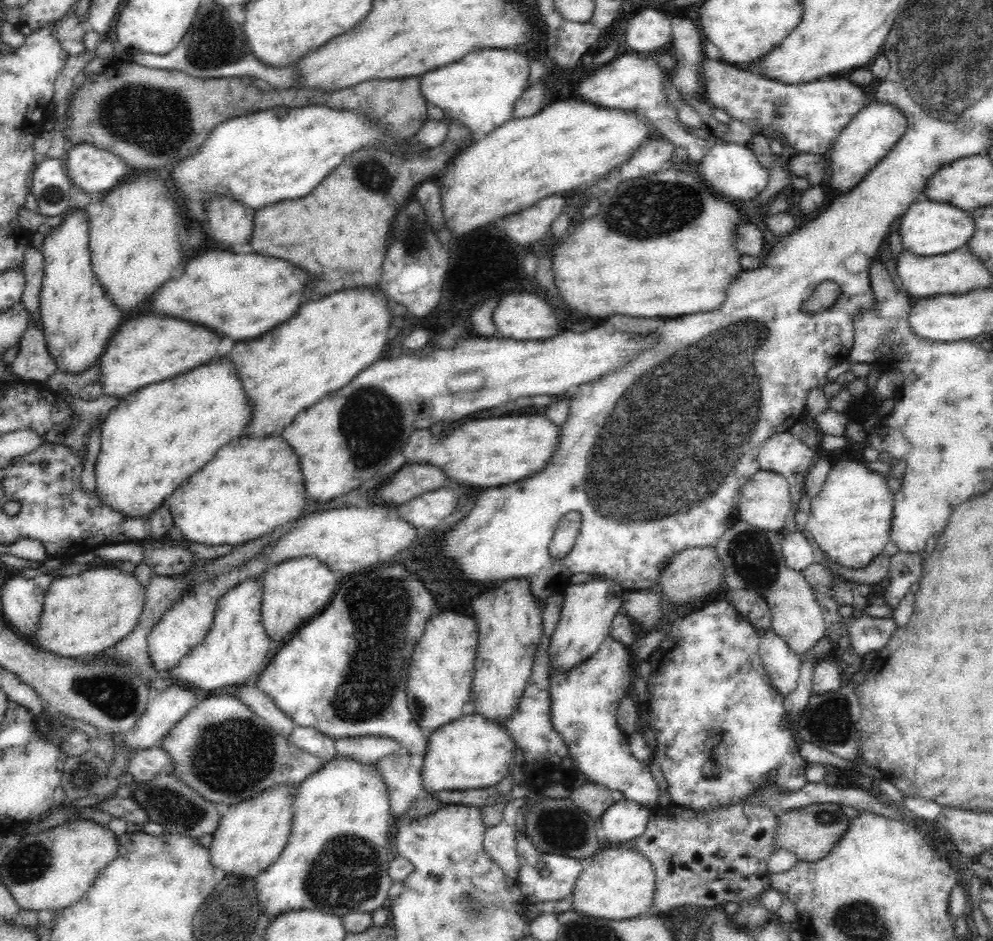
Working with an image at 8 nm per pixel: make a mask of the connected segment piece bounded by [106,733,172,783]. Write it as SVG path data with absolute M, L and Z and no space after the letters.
M114 733L106 734L111 736L114 750L120 751L126 755L126 771L132 774L133 778L138 781L146 782L150 778L154 778L158 773L170 773L172 765L170 765L170 757L160 747L154 746L150 748L140 748L133 750L124 743L124 736Z

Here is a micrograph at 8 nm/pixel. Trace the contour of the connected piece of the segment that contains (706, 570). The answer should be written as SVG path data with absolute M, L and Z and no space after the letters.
M714 546L692 547L675 554L661 570L657 582L661 586L663 600L680 605L714 592L722 584L722 576L723 566Z

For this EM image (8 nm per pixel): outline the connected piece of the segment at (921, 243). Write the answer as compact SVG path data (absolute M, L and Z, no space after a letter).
M921 197L902 214L899 231L903 248L916 255L935 256L953 252L959 246L966 245L976 231L976 223L971 212L950 203Z

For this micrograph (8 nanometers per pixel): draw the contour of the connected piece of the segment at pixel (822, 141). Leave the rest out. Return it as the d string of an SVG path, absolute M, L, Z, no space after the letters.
M704 60L701 65L709 104L742 123L748 125L754 122L762 126L764 133L770 137L777 136L786 143L792 149L792 154L827 155L840 130L858 110L864 108L866 102L864 89L846 78L824 78L790 86L782 81L739 70L735 65L721 60Z

